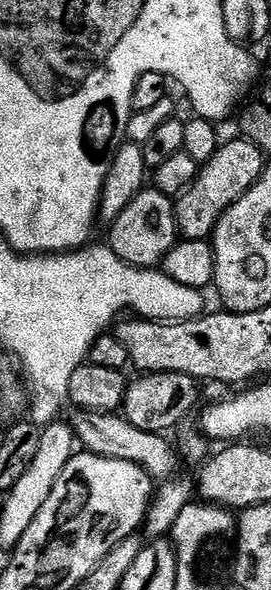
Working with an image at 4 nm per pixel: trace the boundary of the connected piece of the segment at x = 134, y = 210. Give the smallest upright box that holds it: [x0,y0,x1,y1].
[109,188,180,267]

